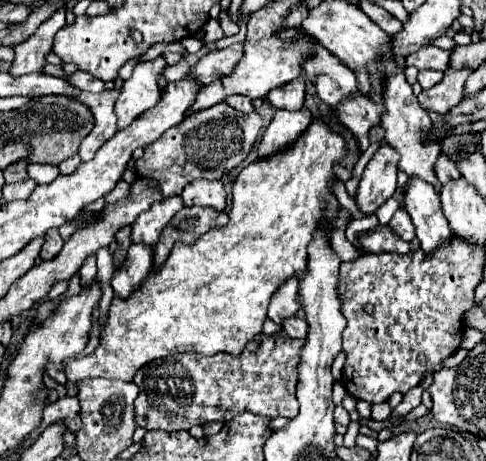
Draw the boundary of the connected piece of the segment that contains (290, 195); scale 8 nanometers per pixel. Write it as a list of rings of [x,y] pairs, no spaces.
[[[312,120],[312,126],[298,138],[296,146],[290,146],[288,152],[282,152],[282,154],[274,154],[272,158],[264,158],[264,160],[256,160],[254,164],[246,166],[234,186],[232,186],[232,206],[230,206],[230,212],[228,212],[228,224],[226,226],[220,226],[220,228],[212,228],[208,230],[202,238],[198,238],[196,244],[188,246],[188,244],[180,244],[176,242],[170,250],[170,256],[166,258],[166,262],[160,266],[160,270],[154,270],[150,272],[142,284],[128,296],[128,298],[118,298],[114,296],[112,304],[110,304],[110,310],[108,310],[108,318],[106,318],[106,324],[100,332],[100,344],[98,348],[90,354],[90,356],[84,356],[80,360],[68,360],[64,364],[64,374],[70,382],[76,382],[76,370],[78,370],[78,378],[80,380],[88,380],[88,378],[118,378],[118,380],[126,380],[130,382],[136,374],[138,368],[142,368],[144,364],[156,360],[156,358],[164,358],[164,356],[170,356],[170,354],[178,354],[178,352],[198,352],[198,354],[216,354],[216,352],[228,352],[228,354],[240,354],[240,350],[256,336],[262,332],[262,324],[266,320],[266,308],[268,308],[268,302],[272,298],[272,294],[276,292],[276,286],[280,286],[280,282],[284,282],[284,278],[288,278],[288,274],[298,274],[300,278],[304,276],[304,270],[306,270],[306,246],[310,244],[312,240],[312,232],[318,228],[318,220],[324,218],[328,222],[334,222],[338,210],[340,210],[340,204],[332,192],[332,178],[334,178],[334,172],[332,172],[332,166],[334,164],[340,164],[340,160],[344,158],[346,154],[346,146],[344,146],[344,138],[334,134],[322,120]]]

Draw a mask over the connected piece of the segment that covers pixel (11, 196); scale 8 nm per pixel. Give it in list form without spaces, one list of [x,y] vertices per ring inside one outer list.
[[[24,180],[24,182],[16,182],[16,184],[6,184],[4,186],[4,200],[26,200],[32,190],[36,188],[38,184],[34,180]]]

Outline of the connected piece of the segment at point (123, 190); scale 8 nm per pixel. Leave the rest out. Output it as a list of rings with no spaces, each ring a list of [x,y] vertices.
[[[120,180],[120,182],[116,184],[116,188],[114,188],[110,194],[104,196],[104,200],[106,200],[106,202],[118,202],[118,200],[124,200],[124,198],[128,196],[128,190],[130,190],[130,184],[128,184],[126,180]]]

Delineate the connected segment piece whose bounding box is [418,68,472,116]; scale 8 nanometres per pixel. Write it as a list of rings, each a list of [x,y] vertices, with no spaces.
[[[462,68],[458,72],[452,72],[452,74],[444,74],[444,78],[428,88],[428,90],[422,90],[422,94],[418,96],[418,102],[424,110],[432,110],[436,114],[446,114],[452,106],[456,106],[462,96],[464,96],[464,84],[470,76],[470,68]]]

